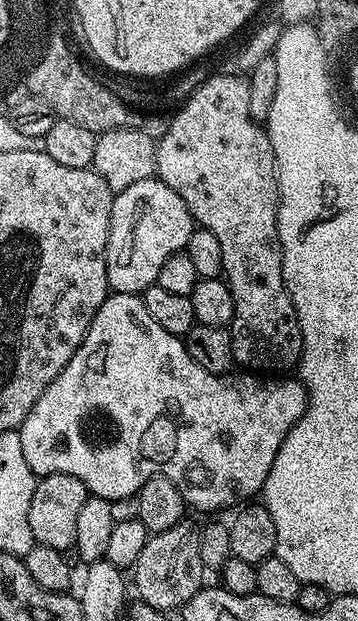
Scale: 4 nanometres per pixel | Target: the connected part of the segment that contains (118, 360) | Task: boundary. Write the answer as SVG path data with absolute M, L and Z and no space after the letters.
M112 293L104 300L102 307L98 307L84 342L78 347L78 351L74 351L70 363L66 363L66 367L62 367L62 371L50 382L46 391L42 391L38 403L34 403L34 407L20 424L18 432L22 439L22 455L26 455L26 463L30 463L30 471L35 473L37 478L55 473L74 475L82 479L91 496L110 502L139 493L140 488L152 477L169 477L184 496L185 506L191 508L193 505L196 509L224 509L227 505L235 506L237 503L247 502L255 498L252 497L255 493L257 496L263 490L266 475L270 475L270 467L274 467L274 455L278 455L278 447L282 447L286 435L306 411L308 392L299 379L284 381L288 379L265 379L260 375L240 375L244 376L240 378L232 376L205 371L202 363L198 363L190 355L187 344L181 338L170 335L170 331L154 323L150 311L146 311L143 300L137 294Z

